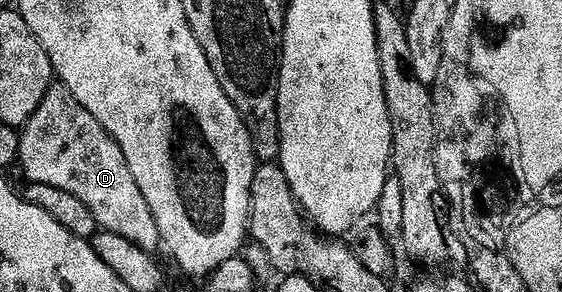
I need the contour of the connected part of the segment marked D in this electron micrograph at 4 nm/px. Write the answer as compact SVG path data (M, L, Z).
M60 82L50 87L36 114L32 114L32 118L21 129L18 164L29 183L56 186L56 190L65 190L67 194L83 200L92 210L99 229L120 234L122 238L149 252L161 247L159 228L144 194L136 185L136 178L132 178L132 170L128 170L124 150L120 150L120 146L106 133L104 126L100 126L100 122L96 122L96 118L92 118L92 114L88 114L88 110L84 110L84 106L80 106L80 102L76 102L76 98L72 98L72 94Z

